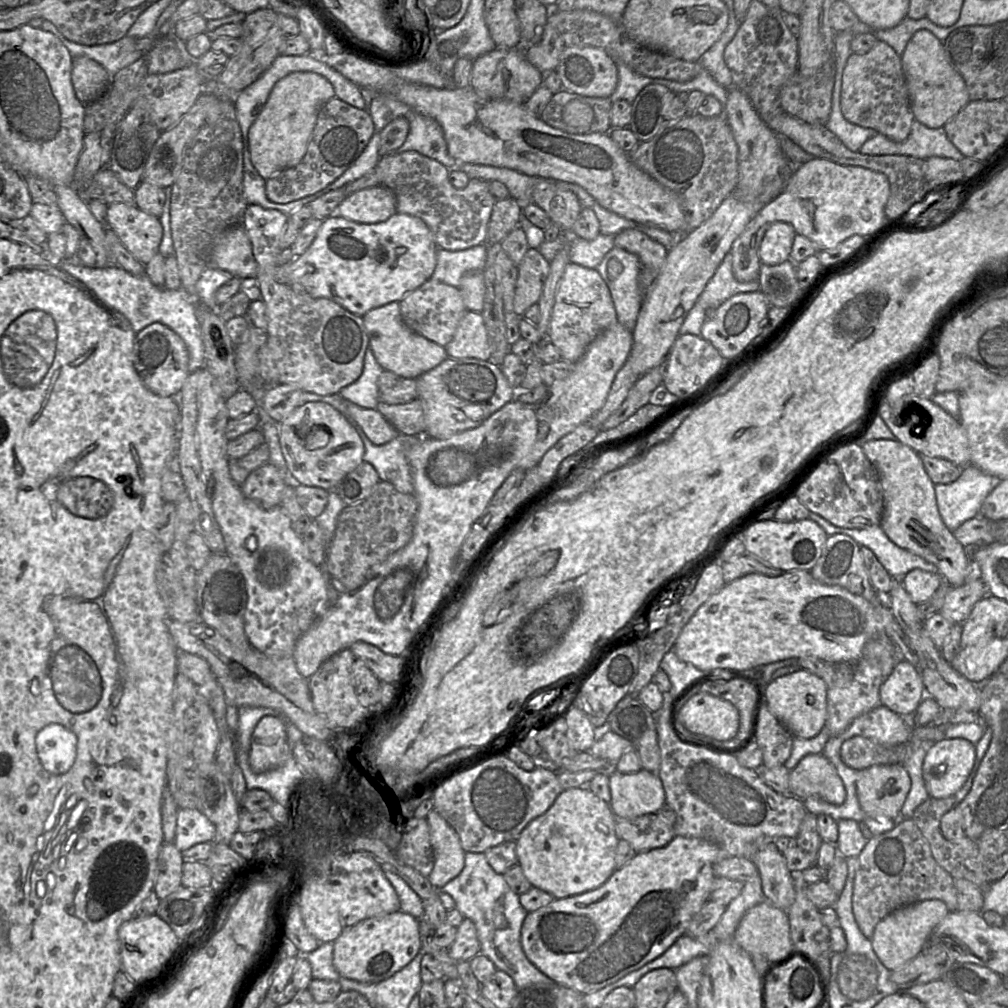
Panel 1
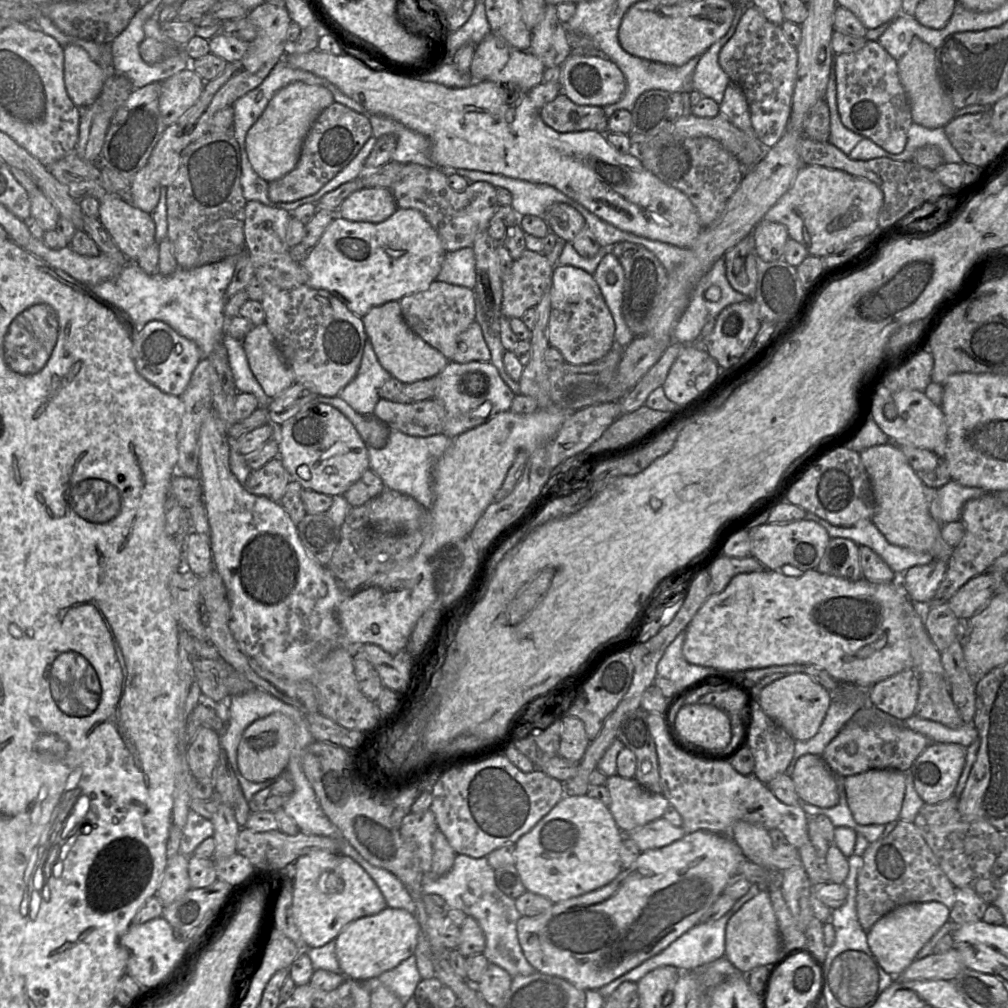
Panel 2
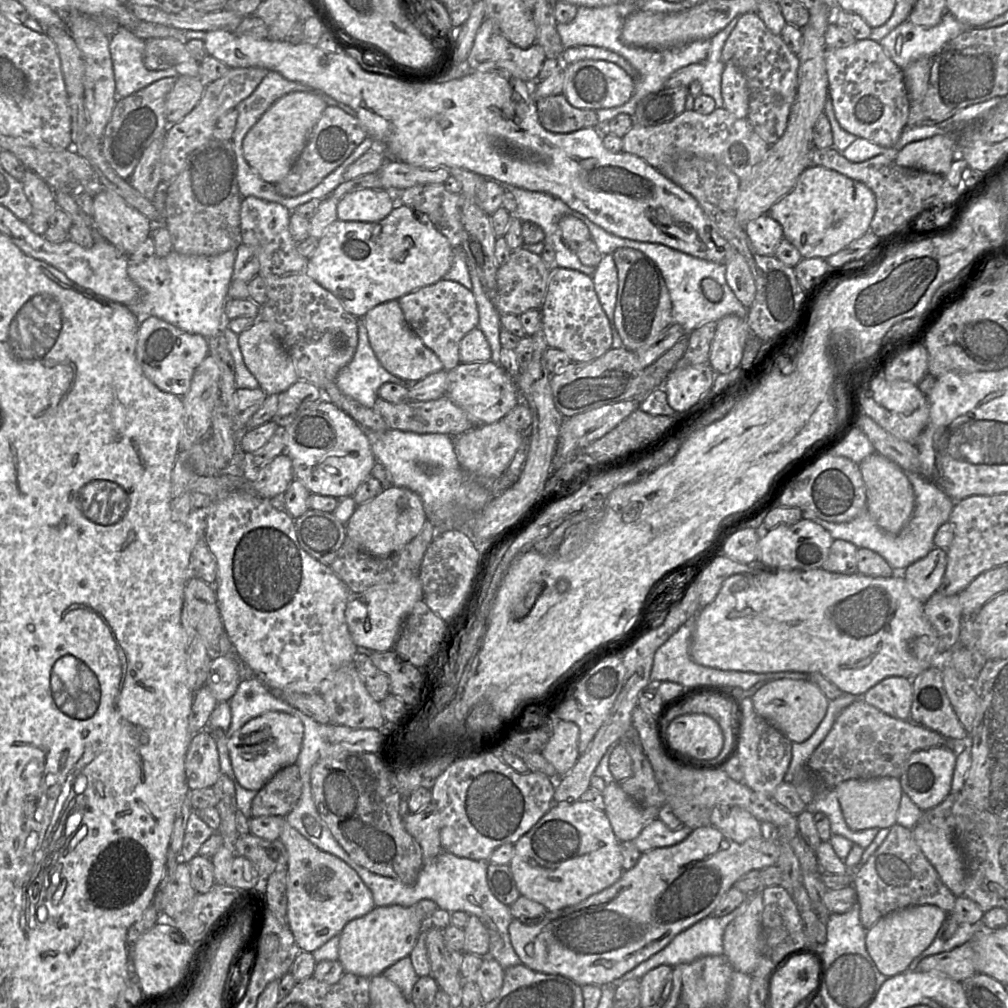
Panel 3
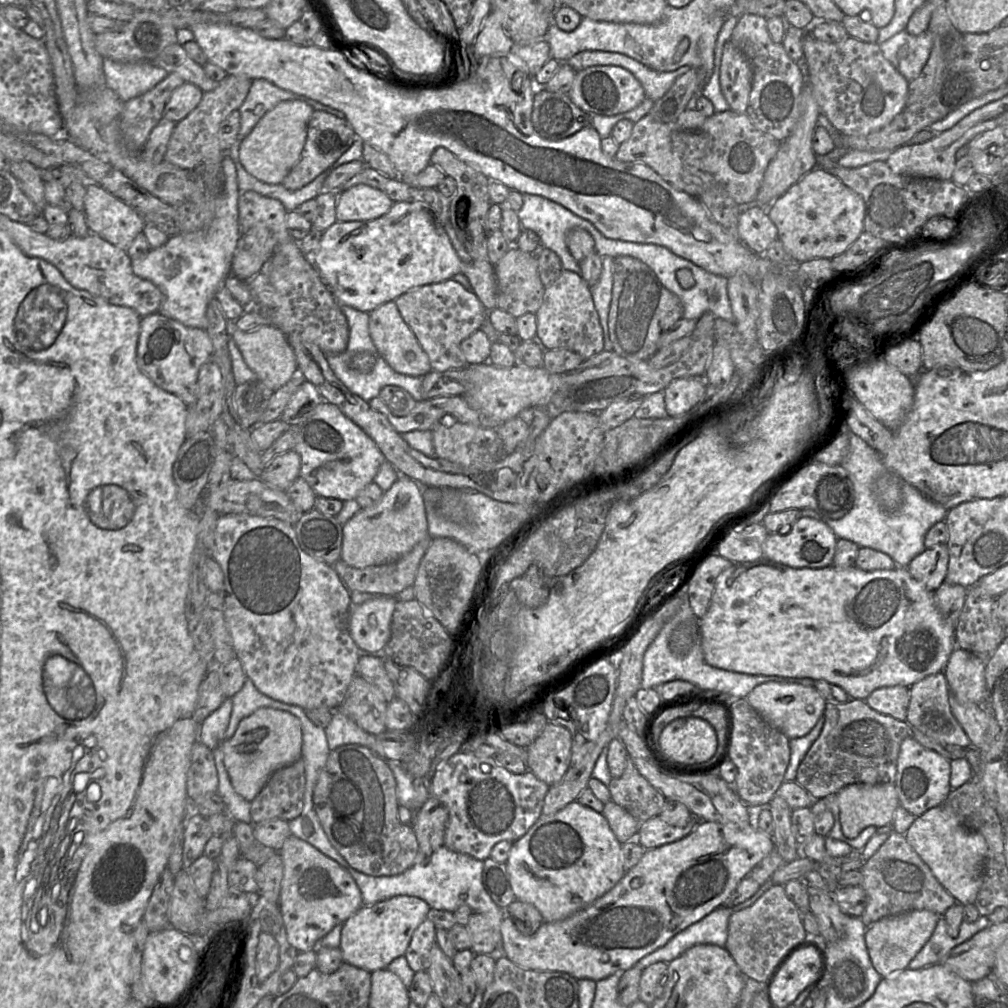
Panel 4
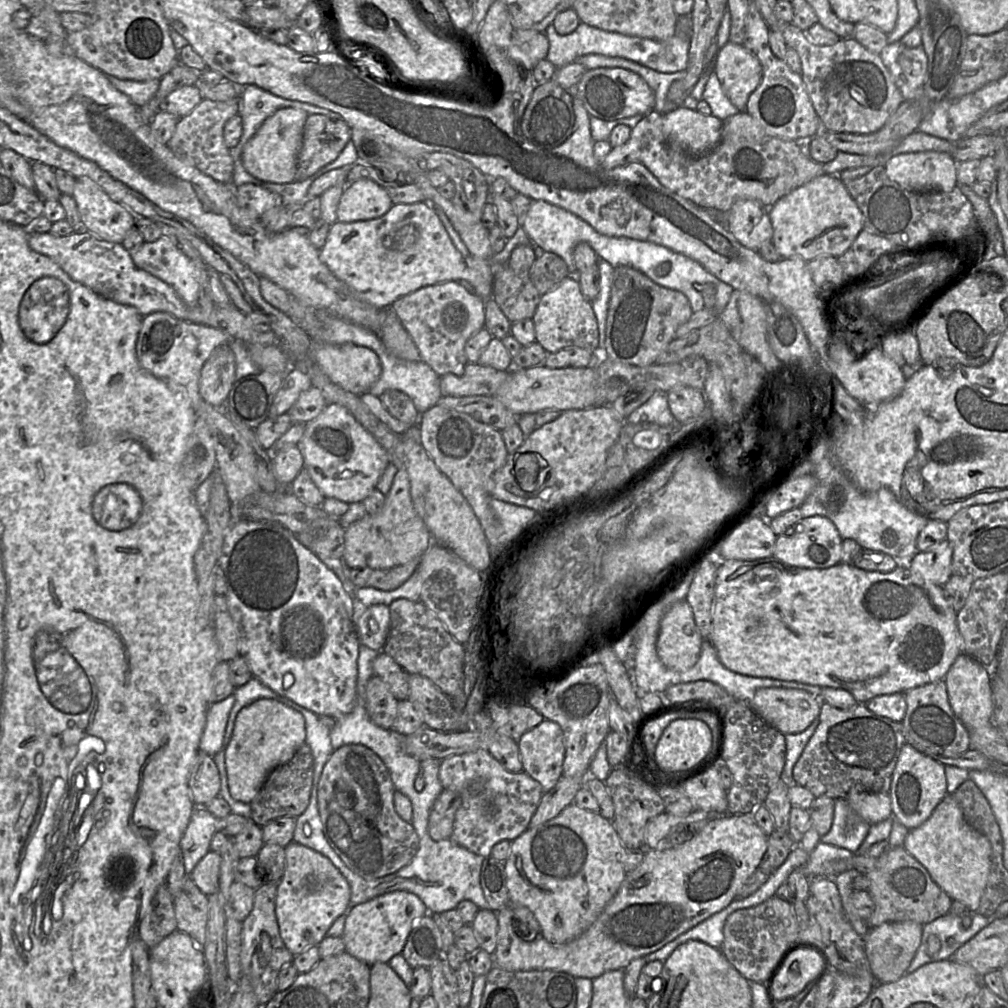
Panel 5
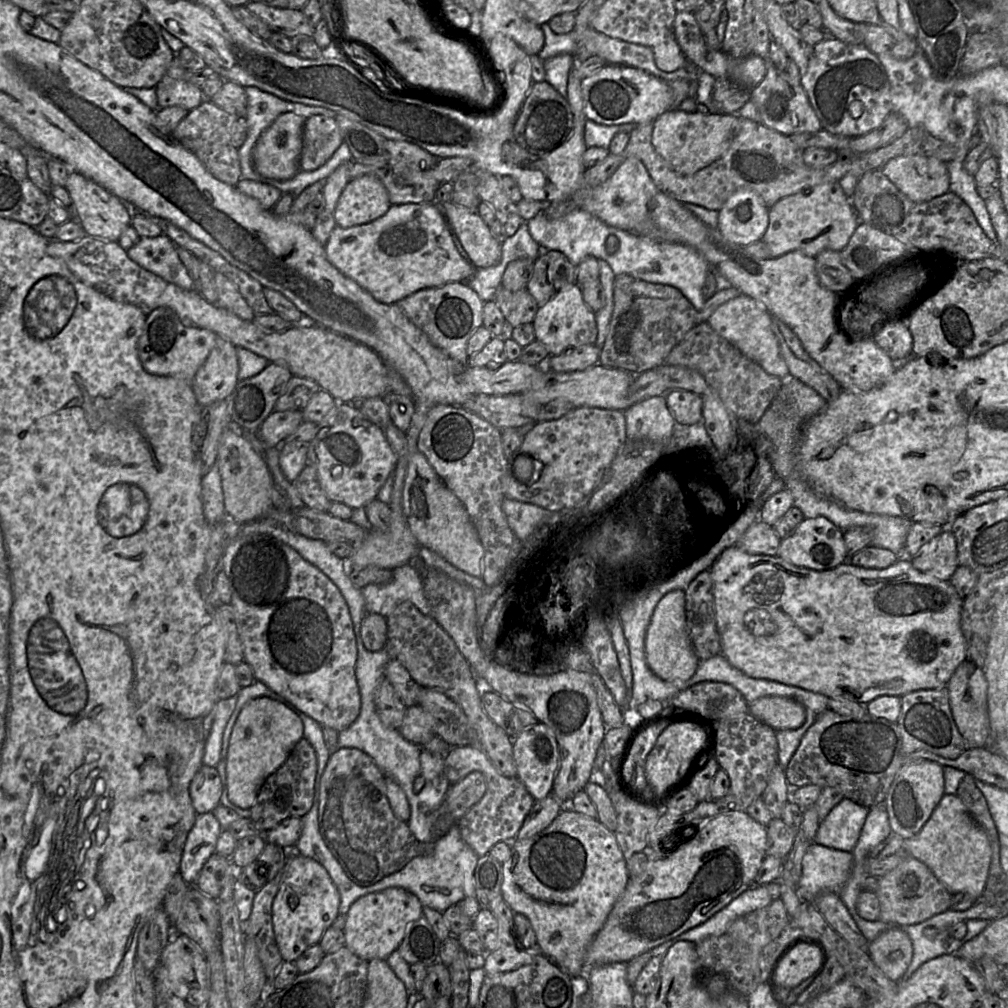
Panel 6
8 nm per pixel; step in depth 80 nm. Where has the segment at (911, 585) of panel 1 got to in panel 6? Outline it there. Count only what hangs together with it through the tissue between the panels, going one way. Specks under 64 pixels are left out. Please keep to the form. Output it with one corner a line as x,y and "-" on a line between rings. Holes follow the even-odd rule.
944,528
910,559
917,570
941,580
949,580
959,566
954,534
950,529

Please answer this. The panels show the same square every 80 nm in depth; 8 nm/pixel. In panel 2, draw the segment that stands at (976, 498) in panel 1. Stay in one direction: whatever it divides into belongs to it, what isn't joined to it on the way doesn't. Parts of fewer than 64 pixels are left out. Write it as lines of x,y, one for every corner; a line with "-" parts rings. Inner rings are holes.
951,480
937,489
941,508
941,524
960,520
964,504
987,493
977,487
967,487

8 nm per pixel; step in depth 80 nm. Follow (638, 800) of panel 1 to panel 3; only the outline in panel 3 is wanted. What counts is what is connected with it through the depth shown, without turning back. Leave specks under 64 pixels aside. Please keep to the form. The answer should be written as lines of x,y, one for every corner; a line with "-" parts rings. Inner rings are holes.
618,782
608,784
602,792
604,812
620,842
633,841
643,828
656,819
660,808
642,808
620,787

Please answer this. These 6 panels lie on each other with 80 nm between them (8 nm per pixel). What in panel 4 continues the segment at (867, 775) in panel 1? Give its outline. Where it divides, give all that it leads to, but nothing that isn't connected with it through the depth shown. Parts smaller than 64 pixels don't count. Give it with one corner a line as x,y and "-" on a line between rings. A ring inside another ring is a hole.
894,783
887,784
851,784
844,787
837,794
840,808
840,822
845,837
855,838
865,828
874,826
881,828
892,826
895,810
900,805
897,789

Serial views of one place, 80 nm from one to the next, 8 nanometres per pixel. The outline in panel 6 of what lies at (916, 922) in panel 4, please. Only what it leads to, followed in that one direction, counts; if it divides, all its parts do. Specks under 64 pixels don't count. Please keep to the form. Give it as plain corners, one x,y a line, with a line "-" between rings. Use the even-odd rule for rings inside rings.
891,926
869,942
868,953
886,977
899,982
912,961
913,945
900,926

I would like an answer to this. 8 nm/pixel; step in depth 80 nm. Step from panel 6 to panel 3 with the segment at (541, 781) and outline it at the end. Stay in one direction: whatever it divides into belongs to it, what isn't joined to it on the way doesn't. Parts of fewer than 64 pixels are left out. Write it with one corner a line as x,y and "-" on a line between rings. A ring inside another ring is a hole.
560,720
540,752
554,766
559,778
569,773
579,759
578,740
579,727
573,722

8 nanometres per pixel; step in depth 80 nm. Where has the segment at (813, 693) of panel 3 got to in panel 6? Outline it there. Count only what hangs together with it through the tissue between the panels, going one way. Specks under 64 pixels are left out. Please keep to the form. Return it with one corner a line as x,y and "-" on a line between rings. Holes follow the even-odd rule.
766,696
749,704
749,712
775,731
795,730
806,720
805,707
795,699

